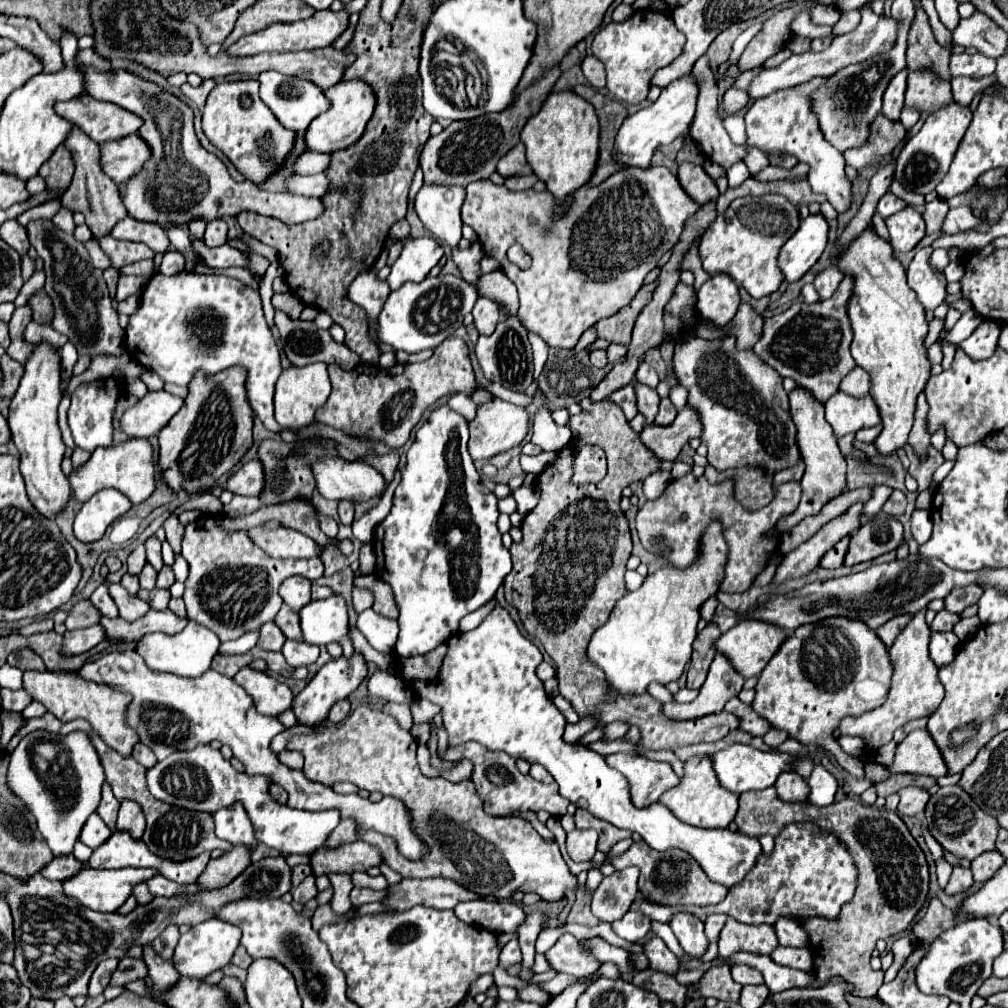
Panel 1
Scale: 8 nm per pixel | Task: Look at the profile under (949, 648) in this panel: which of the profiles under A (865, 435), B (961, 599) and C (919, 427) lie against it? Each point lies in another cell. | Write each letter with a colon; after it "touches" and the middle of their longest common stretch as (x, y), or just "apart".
A: apart
B: apart
C: apart

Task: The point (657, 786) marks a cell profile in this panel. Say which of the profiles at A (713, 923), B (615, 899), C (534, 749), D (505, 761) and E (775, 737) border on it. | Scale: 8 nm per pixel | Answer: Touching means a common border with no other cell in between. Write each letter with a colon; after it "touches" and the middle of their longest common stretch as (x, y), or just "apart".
A: apart
B: apart
C: touches (627, 785)
D: apart
E: apart

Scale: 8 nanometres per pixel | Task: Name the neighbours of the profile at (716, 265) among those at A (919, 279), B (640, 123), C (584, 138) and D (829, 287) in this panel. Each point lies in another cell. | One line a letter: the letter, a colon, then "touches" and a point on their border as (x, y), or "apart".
A: apart
B: apart
C: apart
D: apart

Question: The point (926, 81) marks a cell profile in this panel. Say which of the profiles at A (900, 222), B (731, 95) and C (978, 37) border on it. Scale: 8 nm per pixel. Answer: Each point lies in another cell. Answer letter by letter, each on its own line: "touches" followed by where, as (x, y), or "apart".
A: apart
B: apart
C: apart

